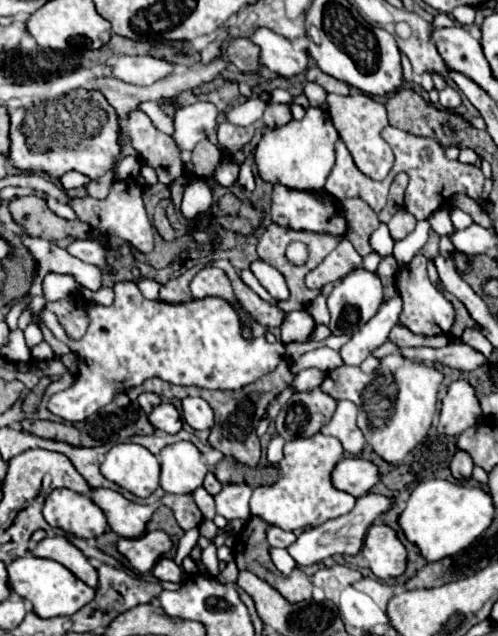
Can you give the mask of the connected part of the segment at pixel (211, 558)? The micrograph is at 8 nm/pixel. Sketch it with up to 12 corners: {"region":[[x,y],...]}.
{"region":[[213,540],[201,551],[201,563],[218,576],[219,560]]}

